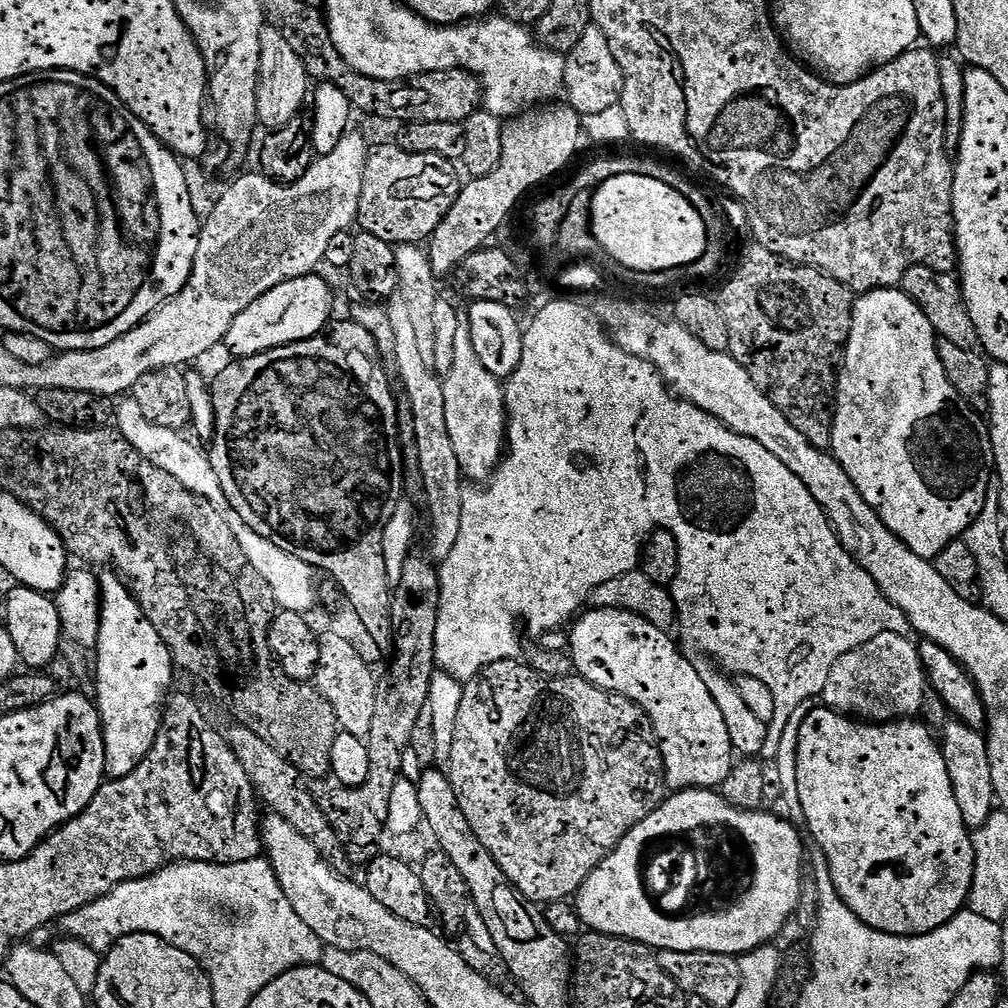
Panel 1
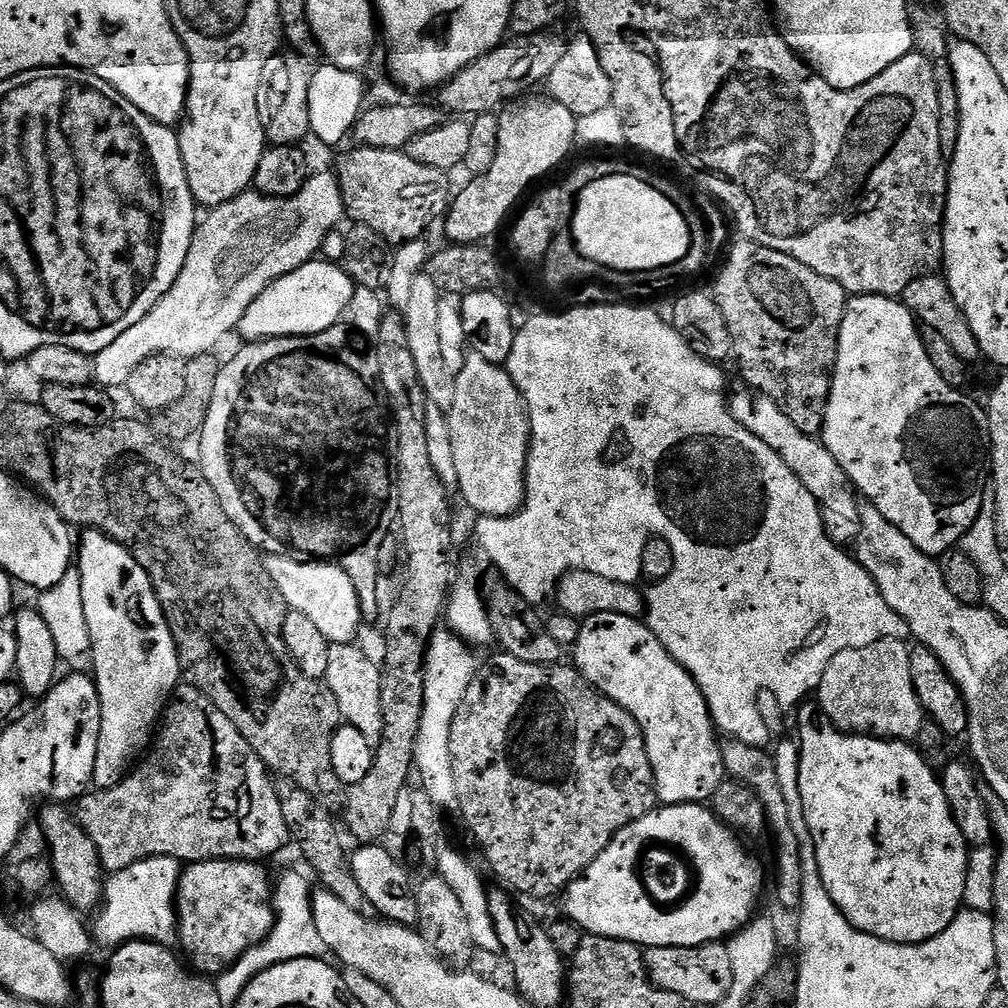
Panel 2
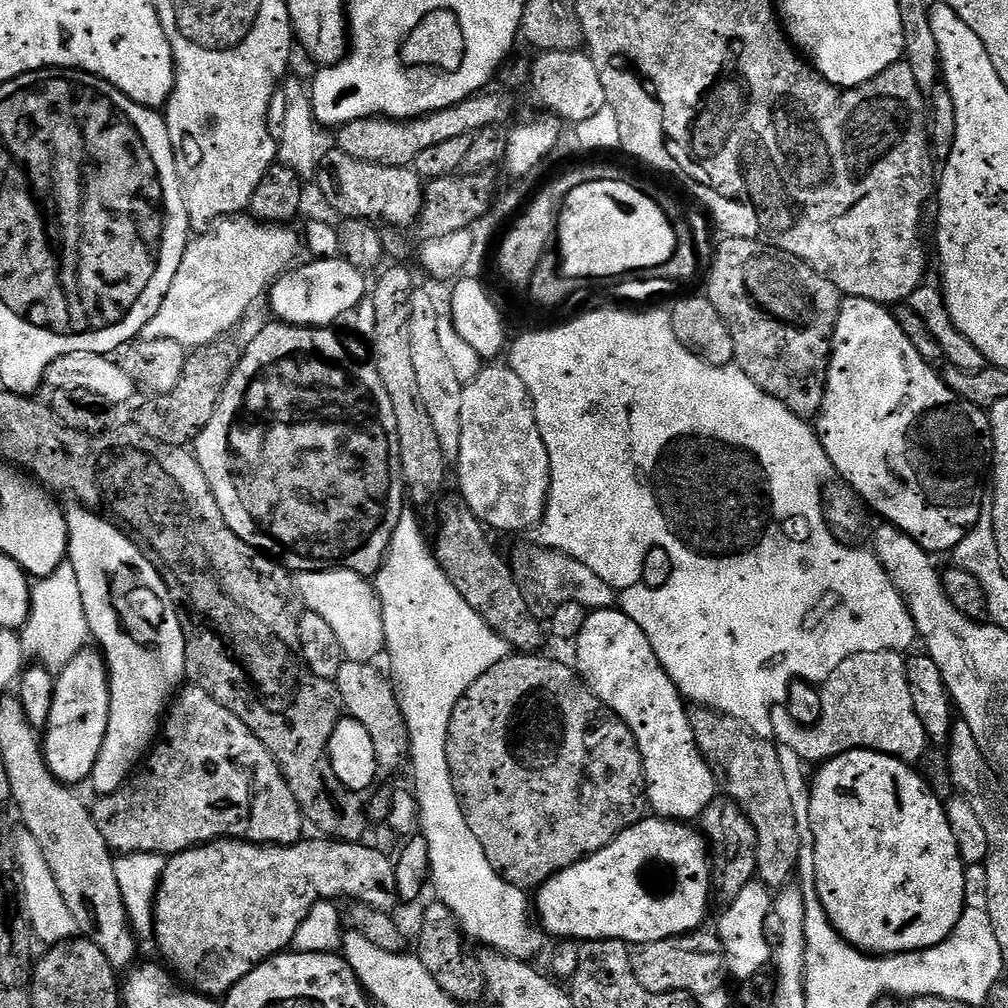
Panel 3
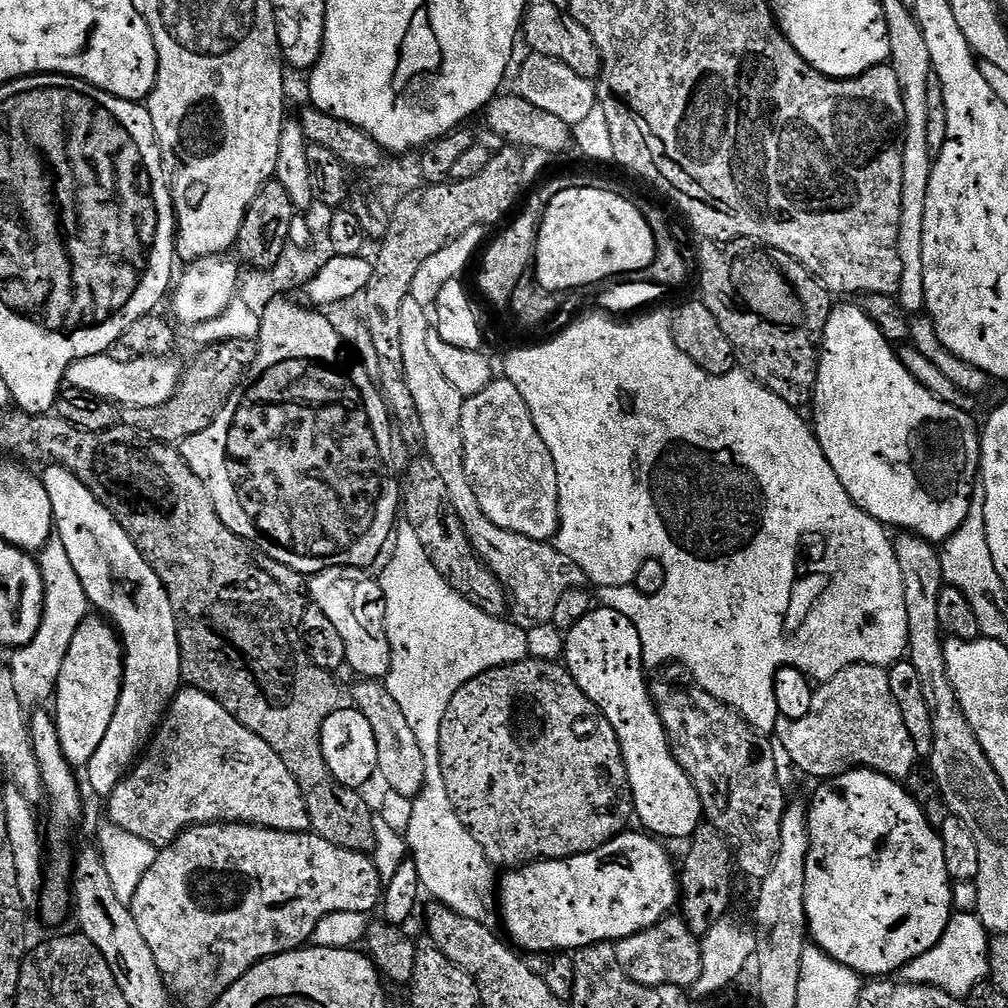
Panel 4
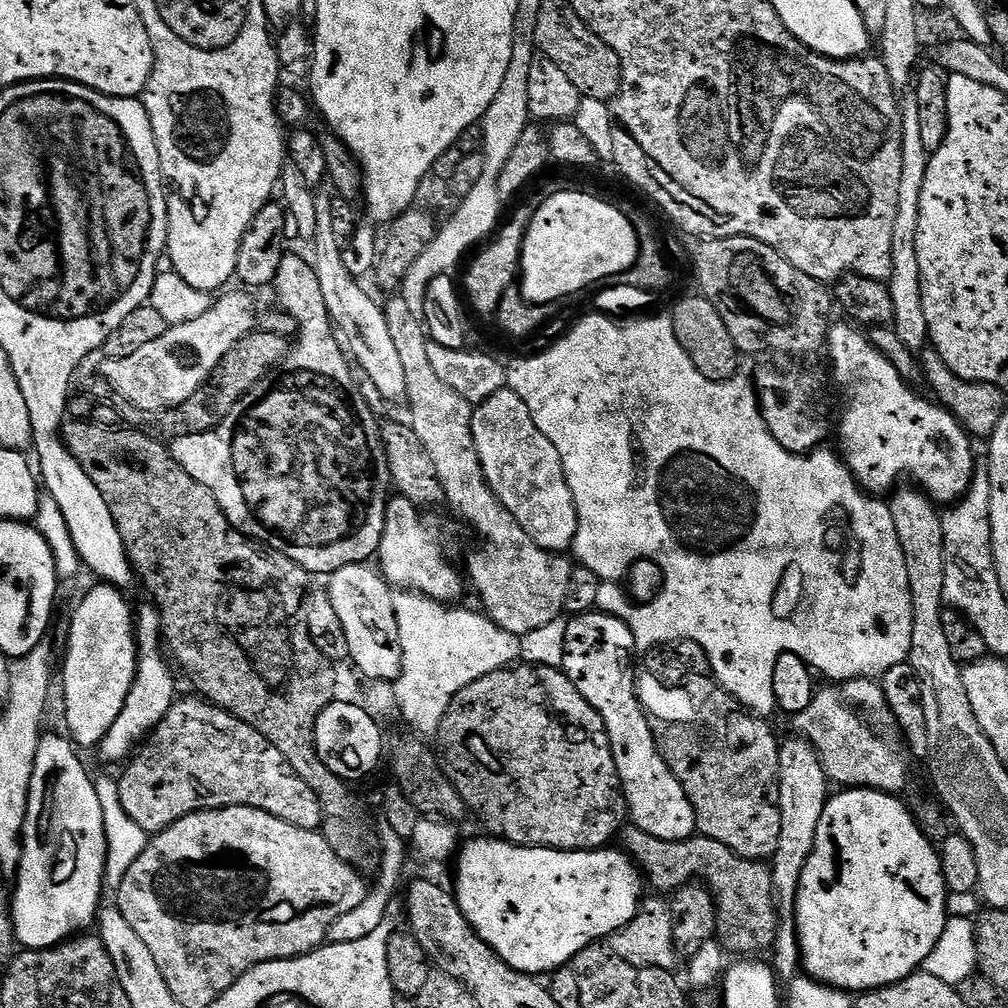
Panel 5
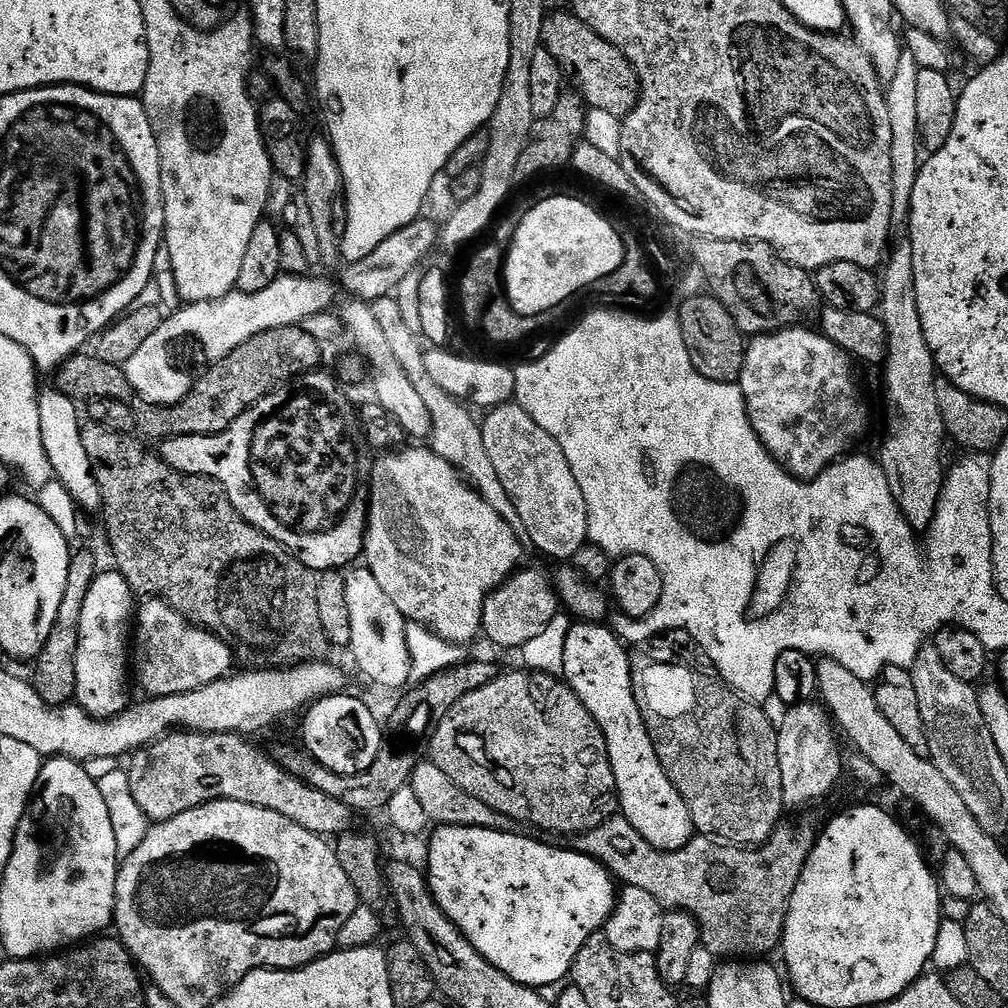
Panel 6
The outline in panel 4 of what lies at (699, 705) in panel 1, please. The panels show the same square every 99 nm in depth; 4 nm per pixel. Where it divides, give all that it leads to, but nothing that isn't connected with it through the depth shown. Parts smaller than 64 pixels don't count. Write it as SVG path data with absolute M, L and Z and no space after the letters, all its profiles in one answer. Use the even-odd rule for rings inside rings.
M593 607L566 632L562 660L574 682L600 708L618 738L639 827L664 842L691 840L702 823L704 807L698 790L694 790L690 778L672 757L649 681L644 681L646 665L634 622L613 608Z

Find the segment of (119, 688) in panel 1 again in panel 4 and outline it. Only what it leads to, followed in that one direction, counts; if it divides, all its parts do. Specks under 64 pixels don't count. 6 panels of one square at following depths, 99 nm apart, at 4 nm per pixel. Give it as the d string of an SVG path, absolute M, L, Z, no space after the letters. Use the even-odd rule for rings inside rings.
M60 464L48 466L42 481L50 496L53 506L54 530L59 540L66 546L66 554L70 554L70 563L82 582L82 590L86 590L89 605L97 613L103 614L114 625L121 644L124 645L124 681L118 698L118 706L114 710L114 718L110 718L110 730L102 737L98 750L94 750L94 758L86 765L88 784L101 798L112 795L113 790L123 782L130 769L137 763L138 757L145 751L155 731L160 726L172 697L182 687L180 674L180 647L178 646L178 630L174 618L174 606L170 606L170 598L154 570L146 562L146 558L134 546L134 542L122 530L122 526L94 498L92 491L83 484L70 470Z

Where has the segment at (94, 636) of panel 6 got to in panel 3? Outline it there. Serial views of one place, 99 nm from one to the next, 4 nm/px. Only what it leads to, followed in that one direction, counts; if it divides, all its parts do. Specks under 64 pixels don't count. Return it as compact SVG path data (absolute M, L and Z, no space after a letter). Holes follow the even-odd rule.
M88 646L66 667L59 669L55 682L48 726L42 732L44 760L60 781L77 786L91 777L98 750L102 750L106 738L106 726L110 722L108 665L95 647Z

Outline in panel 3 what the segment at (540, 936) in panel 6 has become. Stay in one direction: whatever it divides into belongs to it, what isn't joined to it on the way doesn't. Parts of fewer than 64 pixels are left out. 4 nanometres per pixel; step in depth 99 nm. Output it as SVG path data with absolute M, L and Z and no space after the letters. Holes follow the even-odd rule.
M651 819L637 820L601 852L563 868L535 889L539 927L545 933L577 942L614 940L635 946L697 931L708 912L710 849L695 827Z

